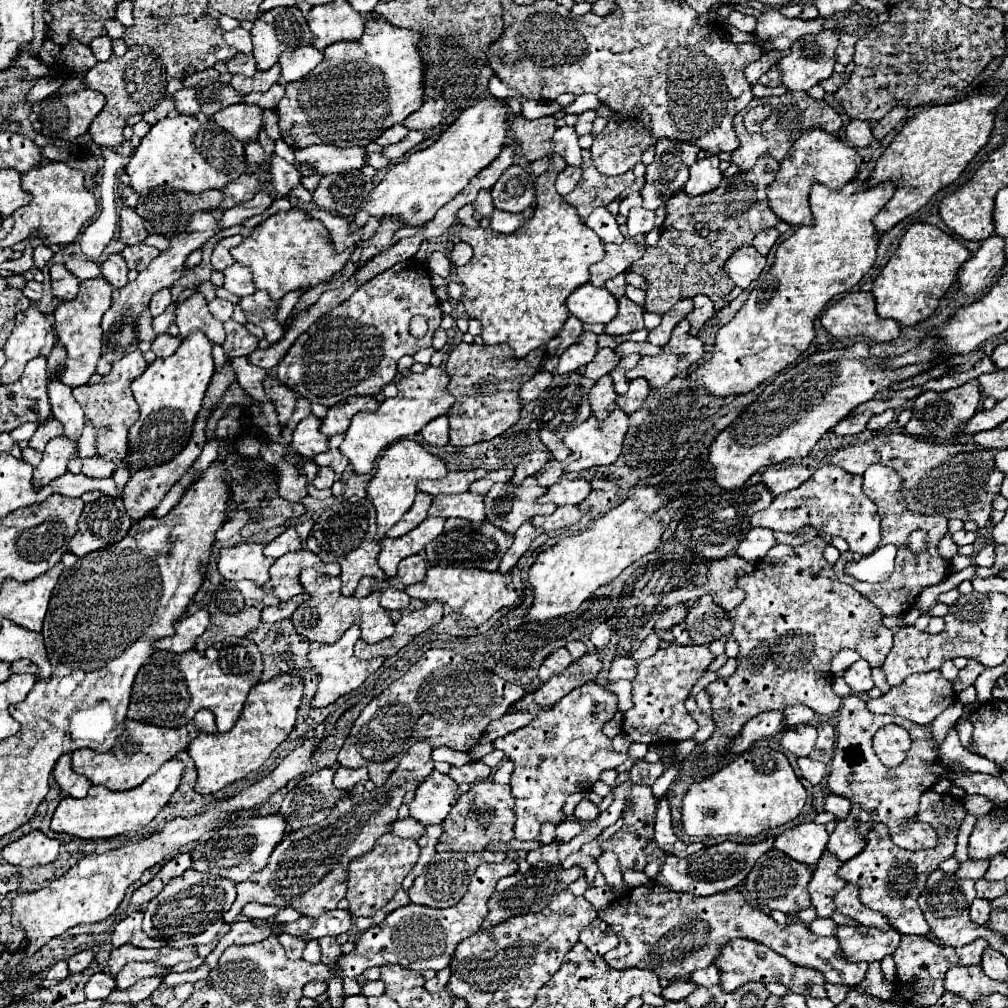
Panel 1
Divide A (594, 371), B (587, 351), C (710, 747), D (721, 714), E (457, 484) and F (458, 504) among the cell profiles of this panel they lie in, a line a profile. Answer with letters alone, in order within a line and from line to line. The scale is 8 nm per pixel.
A
B
C D
E
F

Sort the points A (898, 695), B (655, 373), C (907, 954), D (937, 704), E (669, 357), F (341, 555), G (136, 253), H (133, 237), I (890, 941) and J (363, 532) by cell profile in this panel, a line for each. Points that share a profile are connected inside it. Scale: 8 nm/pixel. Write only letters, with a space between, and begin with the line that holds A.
A D
B E
C
F J
G
H
I

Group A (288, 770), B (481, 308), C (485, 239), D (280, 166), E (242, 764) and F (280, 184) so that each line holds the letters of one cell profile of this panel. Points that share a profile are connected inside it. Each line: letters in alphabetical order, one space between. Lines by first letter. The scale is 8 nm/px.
A
B C
D F
E

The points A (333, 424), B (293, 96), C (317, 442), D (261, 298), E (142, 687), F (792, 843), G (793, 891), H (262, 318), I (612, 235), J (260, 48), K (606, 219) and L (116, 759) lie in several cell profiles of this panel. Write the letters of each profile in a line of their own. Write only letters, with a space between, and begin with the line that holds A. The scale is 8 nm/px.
A
B
C
D H
E
F
G
I K
J
L

